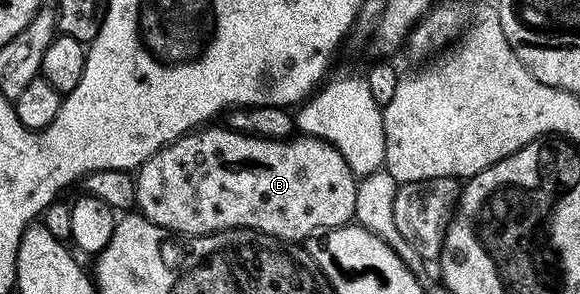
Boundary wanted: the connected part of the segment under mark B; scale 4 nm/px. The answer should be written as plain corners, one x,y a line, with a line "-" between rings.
206,125
197,131
190,132
189,135
182,136
175,143
165,147
164,150
158,150
149,161
140,166
136,175
137,202
140,204
140,214
148,221
152,221
170,232
178,235
180,233
182,235
179,236
182,237
211,235
214,231
233,231
235,227
250,227
254,231
263,231
265,235
271,235
273,239
279,241
305,241
327,229
345,227
354,219
356,193
360,179
333,144
327,143
323,139
311,137
294,137
289,141
286,139
264,139
257,135
245,135
239,131
231,131
226,125
214,126
218,125

